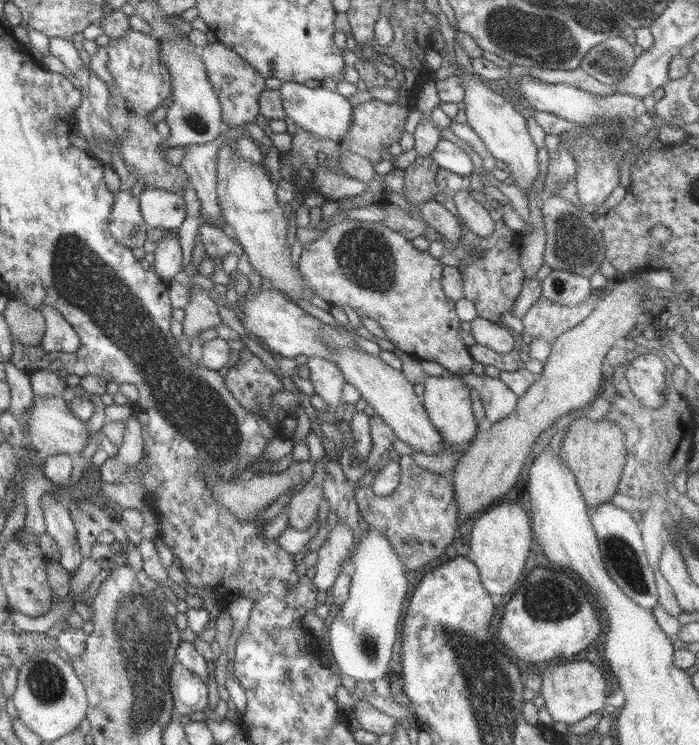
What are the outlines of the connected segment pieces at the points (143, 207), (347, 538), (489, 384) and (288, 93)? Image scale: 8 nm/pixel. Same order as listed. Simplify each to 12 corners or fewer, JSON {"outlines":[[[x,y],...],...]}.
{"outlines":[[[143,189],[138,207],[148,228],[163,232],[185,217],[181,194]],[[337,520],[316,550],[308,583],[329,592],[354,544],[349,526]],[[472,373],[461,381],[477,392],[483,420],[508,416],[516,398],[498,379]],[[283,82],[284,115],[317,139],[340,141],[353,104],[327,86]]]}

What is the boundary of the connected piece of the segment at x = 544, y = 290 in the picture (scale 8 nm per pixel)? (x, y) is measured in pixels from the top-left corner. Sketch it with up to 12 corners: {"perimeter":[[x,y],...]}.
{"perimeter":[[555,269],[539,281],[559,310],[583,303],[587,277]]}

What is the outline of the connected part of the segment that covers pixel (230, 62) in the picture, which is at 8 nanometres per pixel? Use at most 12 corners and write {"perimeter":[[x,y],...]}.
{"perimeter":[[218,41],[199,48],[223,127],[254,122],[265,78]]}

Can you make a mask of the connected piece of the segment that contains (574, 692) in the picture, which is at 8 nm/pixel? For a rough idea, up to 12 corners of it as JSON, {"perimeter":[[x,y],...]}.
{"perimeter":[[587,660],[539,673],[543,708],[573,724],[601,710],[605,681]]}

